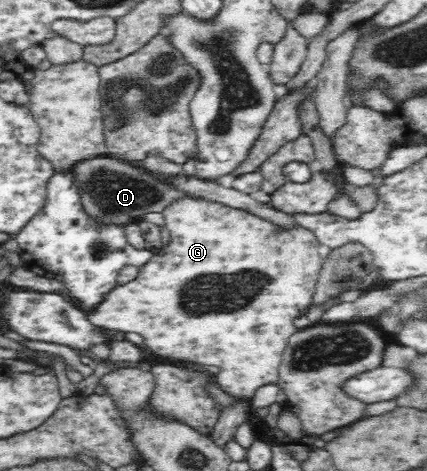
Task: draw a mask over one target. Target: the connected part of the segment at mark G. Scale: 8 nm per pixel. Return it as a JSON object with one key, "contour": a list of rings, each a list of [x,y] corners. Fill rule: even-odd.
{"contour":[[[184,195],[176,197],[170,204],[161,210],[164,216],[164,226],[168,228],[171,239],[162,247],[163,251],[154,251],[152,258],[144,267],[140,268],[137,277],[107,292],[104,300],[99,305],[90,309],[88,320],[96,326],[108,328],[108,330],[120,330],[120,332],[136,332],[144,337],[146,344],[152,352],[159,356],[172,358],[172,360],[184,360],[196,362],[206,366],[218,366],[219,373],[217,383],[224,392],[227,392],[236,399],[252,400],[254,392],[264,386],[264,384],[279,384],[278,366],[282,360],[282,352],[288,339],[297,331],[293,320],[306,312],[310,304],[315,284],[322,268],[323,258],[320,256],[320,244],[317,236],[307,228],[300,225],[282,227],[282,225],[272,223],[271,220],[256,215],[256,213],[232,208],[225,204],[210,202],[201,198]]]}

